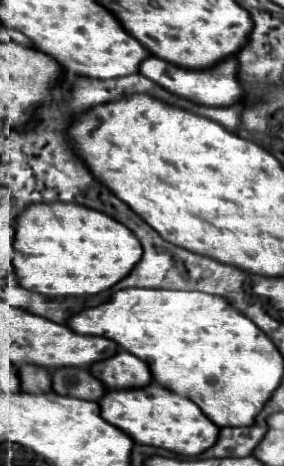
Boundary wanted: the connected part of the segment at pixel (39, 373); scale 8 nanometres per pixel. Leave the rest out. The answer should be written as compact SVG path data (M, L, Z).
M19 366L19 376L23 380L21 388L31 394L51 392L51 376L41 366Z

